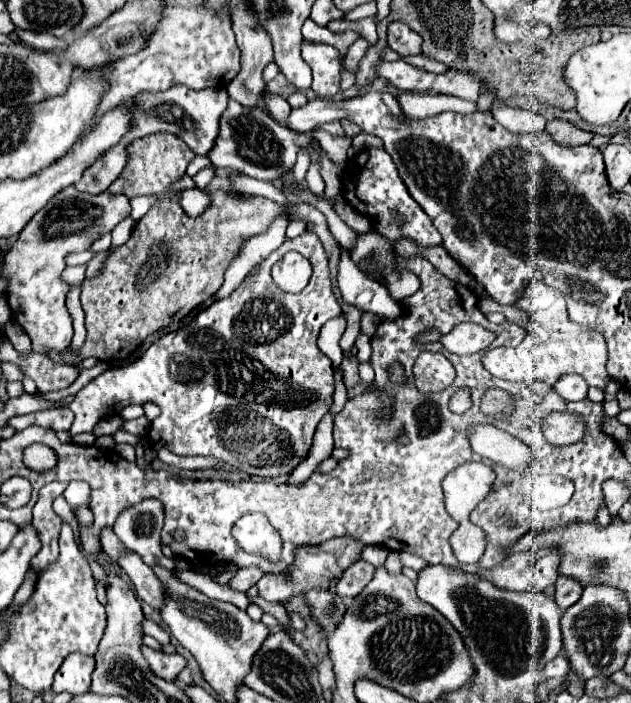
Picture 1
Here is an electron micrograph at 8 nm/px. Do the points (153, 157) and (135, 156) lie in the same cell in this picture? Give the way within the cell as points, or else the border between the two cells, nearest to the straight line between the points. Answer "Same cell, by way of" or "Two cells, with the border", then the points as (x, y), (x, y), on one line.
Same cell, by way of (148, 154)

